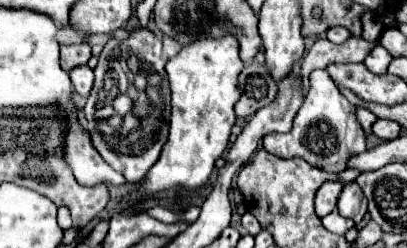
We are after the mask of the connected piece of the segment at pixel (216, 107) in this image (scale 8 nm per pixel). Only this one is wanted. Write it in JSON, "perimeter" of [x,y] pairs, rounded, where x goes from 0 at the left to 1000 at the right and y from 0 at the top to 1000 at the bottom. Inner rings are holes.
{"perimeter":[[[550,141],[541,157],[482,157],[482,173],[462,173],[442,198],[442,214],[432,230],[423,230],[408,262],[408,294],[418,319],[418,359],[423,359],[423,472],[418,472],[418,544],[413,569],[398,601],[393,641],[378,657],[378,673],[364,690],[359,706],[359,738],[339,762],[339,786],[324,786],[314,810],[305,810],[305,851],[314,851],[319,835],[339,827],[334,802],[364,786],[364,778],[383,778],[383,770],[403,770],[403,762],[428,762],[428,754],[447,754],[447,762],[486,762],[506,738],[506,722],[516,714],[521,681],[526,681],[526,649],[550,617],[550,601],[560,593],[560,560],[565,560],[565,520],[580,488],[580,456],[575,456],[575,423],[590,399],[590,359],[585,359],[585,302],[600,270],[590,222],[585,222],[590,190],[585,165],[575,157],[575,141]]]}

